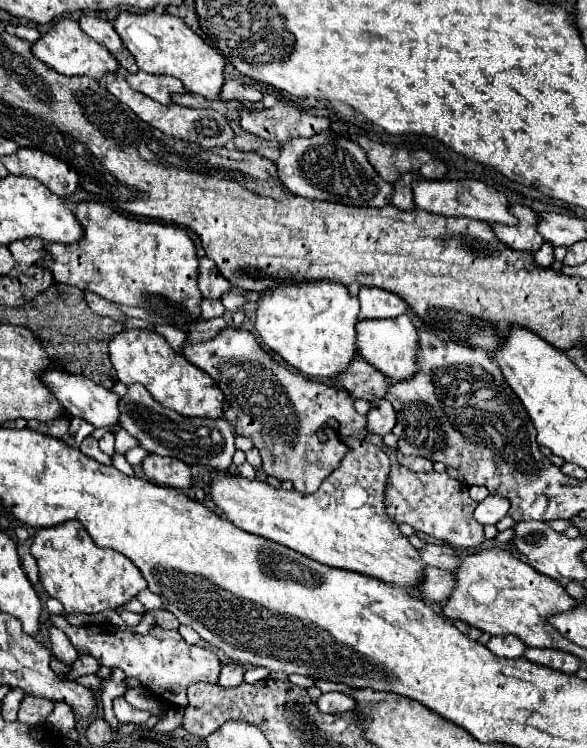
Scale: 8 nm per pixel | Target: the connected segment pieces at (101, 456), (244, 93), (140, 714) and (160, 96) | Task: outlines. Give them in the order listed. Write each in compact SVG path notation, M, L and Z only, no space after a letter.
M85 439L83 443L81 443L81 447L79 447L87 457L91 457L91 459L95 459L97 463L101 463L101 465L111 465L111 455L105 455L101 449L99 449L99 445L97 445L97 441L95 439Z
M227 81L221 91L221 101L261 101L263 93L239 81Z
M125 697L113 699L113 711L115 711L115 715L117 715L117 719L119 719L121 723L141 725L141 723L145 723L145 721L151 717L147 711L139 711L139 709L131 707L131 705L125 701Z
M139 71L139 73L131 75L129 83L135 91L149 95L151 99L155 99L163 105L173 105L173 101L171 101L173 93L185 93L183 83L177 81L175 77L167 77L167 75L149 75L149 73Z

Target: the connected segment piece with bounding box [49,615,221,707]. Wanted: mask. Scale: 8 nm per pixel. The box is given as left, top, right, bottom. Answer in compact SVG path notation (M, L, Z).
M49 615L49 619L57 629L61 629L69 637L73 647L81 655L91 655L105 667L121 667L127 677L139 679L145 685L145 689L151 691L153 697L157 697L167 705L185 707L187 687L191 683L197 683L197 681L217 683L219 679L221 661L217 659L215 651L205 649L201 645L185 643L179 631L175 629L165 631L155 625L147 635L133 635L133 633L123 633L113 625L105 625L105 623L73 627L61 615Z

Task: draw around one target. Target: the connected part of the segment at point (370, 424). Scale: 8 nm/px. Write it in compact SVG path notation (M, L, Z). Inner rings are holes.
M379 399L379 401L371 403L369 415L367 415L367 429L371 433L387 435L393 431L395 423L397 423L397 419L395 419L393 405L387 399Z

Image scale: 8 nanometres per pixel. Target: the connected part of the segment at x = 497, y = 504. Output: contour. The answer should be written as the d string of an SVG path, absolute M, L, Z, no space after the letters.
M489 495L485 501L481 501L475 509L475 519L481 525L495 525L499 519L503 519L509 511L509 499L499 495Z

